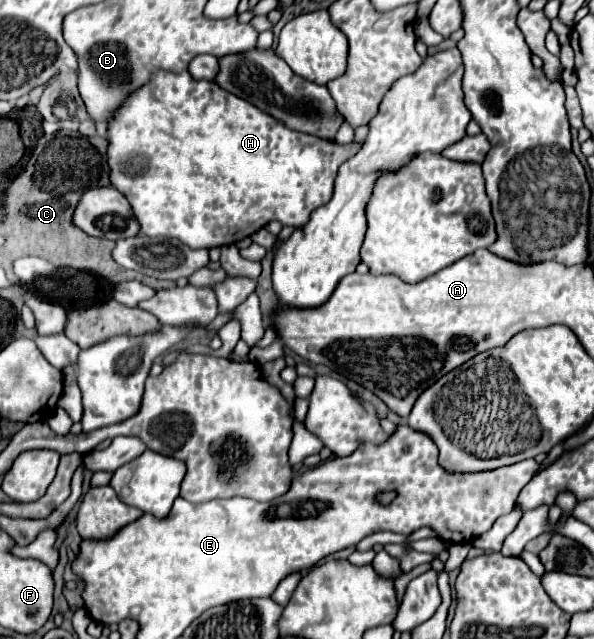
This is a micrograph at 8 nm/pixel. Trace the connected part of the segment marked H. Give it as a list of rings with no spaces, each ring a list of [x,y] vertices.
[[[160,71],[156,77],[150,79],[150,83],[146,83],[140,91],[130,95],[126,99],[126,103],[118,109],[118,113],[114,113],[114,117],[110,119],[108,141],[110,141],[110,145],[108,145],[108,165],[112,169],[110,181],[132,205],[132,211],[134,211],[136,219],[140,221],[142,233],[148,235],[148,237],[160,237],[160,235],[162,237],[174,237],[174,239],[180,239],[182,243],[186,243],[192,249],[198,249],[198,247],[212,249],[212,247],[238,243],[240,239],[250,237],[258,229],[266,227],[270,221],[280,221],[282,225],[288,225],[288,227],[294,227],[294,229],[304,227],[308,223],[310,213],[332,199],[338,165],[342,165],[346,159],[354,157],[356,151],[362,147],[362,143],[340,145],[340,143],[330,141],[330,139],[320,139],[320,137],[314,137],[314,135],[292,131],[286,125],[282,125],[280,121],[276,121],[274,117],[270,117],[264,111],[260,111],[258,107],[254,107],[252,103],[224,91],[216,83],[194,81],[188,71],[182,71],[182,73]]]

